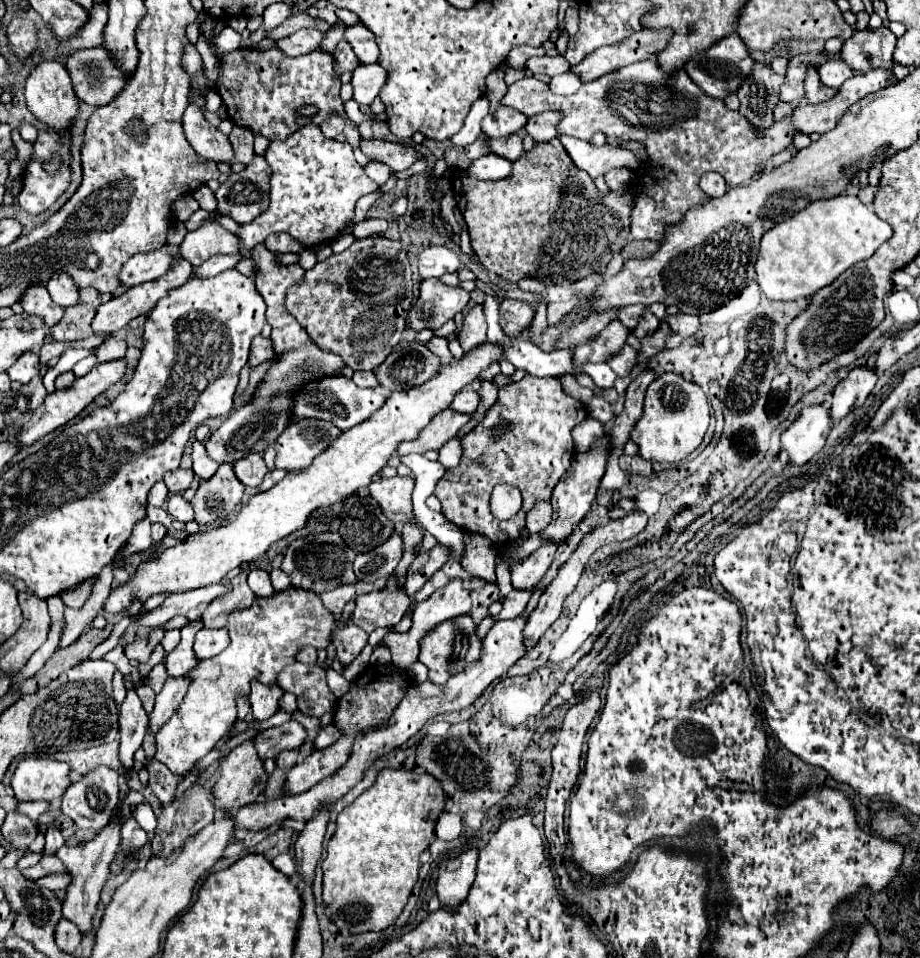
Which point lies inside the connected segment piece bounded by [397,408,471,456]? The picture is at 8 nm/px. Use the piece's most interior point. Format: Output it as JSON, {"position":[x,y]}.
{"position":[440,430]}

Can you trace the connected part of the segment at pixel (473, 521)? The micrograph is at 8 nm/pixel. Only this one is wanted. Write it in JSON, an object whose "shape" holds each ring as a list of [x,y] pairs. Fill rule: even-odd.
{"shape":[[[529,374],[519,382],[501,386],[495,406],[485,414],[483,422],[461,440],[463,454],[459,466],[447,470],[435,488],[443,516],[463,532],[487,536],[495,546],[517,540],[525,528],[529,508],[539,500],[549,502],[559,478],[571,466],[575,454],[571,432],[585,418],[585,406],[563,392],[559,378],[537,378]],[[503,482],[513,484],[523,494],[523,508],[505,522],[497,520],[489,508],[493,488]]]}

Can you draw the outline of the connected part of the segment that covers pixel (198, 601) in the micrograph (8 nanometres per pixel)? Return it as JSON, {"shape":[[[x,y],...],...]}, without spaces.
{"shape":[[[219,582],[215,586],[205,586],[199,590],[173,594],[159,608],[155,608],[153,612],[147,612],[143,618],[139,618],[139,626],[153,626],[153,624],[171,620],[173,616],[185,616],[189,610],[203,606],[203,604],[211,604],[215,598],[227,594],[229,590],[231,590],[231,586]]]}

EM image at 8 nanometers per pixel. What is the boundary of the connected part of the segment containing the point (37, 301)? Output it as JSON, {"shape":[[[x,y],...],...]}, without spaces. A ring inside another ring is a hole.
{"shape":[[[33,286],[31,290],[27,290],[27,294],[23,294],[21,306],[27,314],[41,316],[47,330],[51,330],[55,324],[59,324],[59,320],[65,314],[65,310],[61,306],[55,306],[55,302],[51,302],[51,296],[47,294],[45,286]]]}

